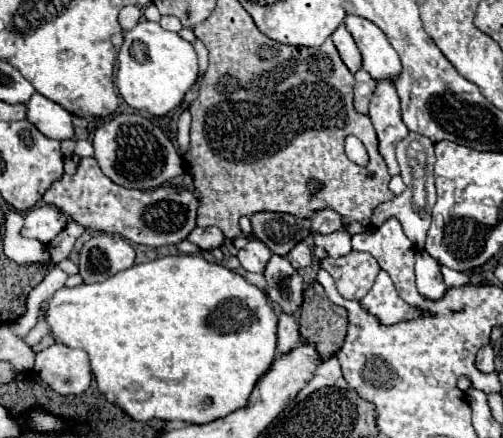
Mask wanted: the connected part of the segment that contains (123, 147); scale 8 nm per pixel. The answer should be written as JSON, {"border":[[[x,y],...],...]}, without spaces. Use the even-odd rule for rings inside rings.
{"border":[[[118,114],[94,132],[94,158],[100,170],[124,188],[150,190],[186,172],[184,160],[178,156],[172,140],[164,130],[140,114]]]}

